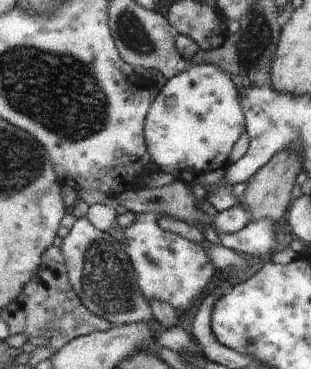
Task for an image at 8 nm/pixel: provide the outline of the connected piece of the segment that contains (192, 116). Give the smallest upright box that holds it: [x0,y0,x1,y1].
[146,63,246,212]

